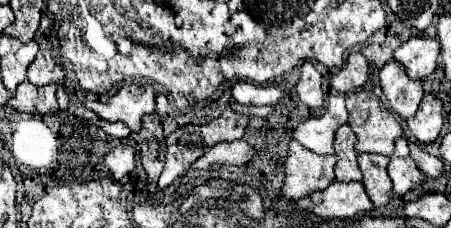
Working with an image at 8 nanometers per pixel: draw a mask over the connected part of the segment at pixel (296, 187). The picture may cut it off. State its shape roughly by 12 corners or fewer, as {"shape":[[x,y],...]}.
{"shape":[[288,142],[282,196],[300,200],[332,184],[336,156]]}

